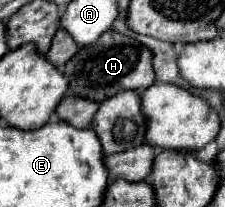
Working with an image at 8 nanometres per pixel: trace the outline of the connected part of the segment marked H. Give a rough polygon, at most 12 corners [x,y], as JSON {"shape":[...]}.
{"shape":[[109,29],[65,65],[69,89],[105,101],[155,83],[153,51]]}

